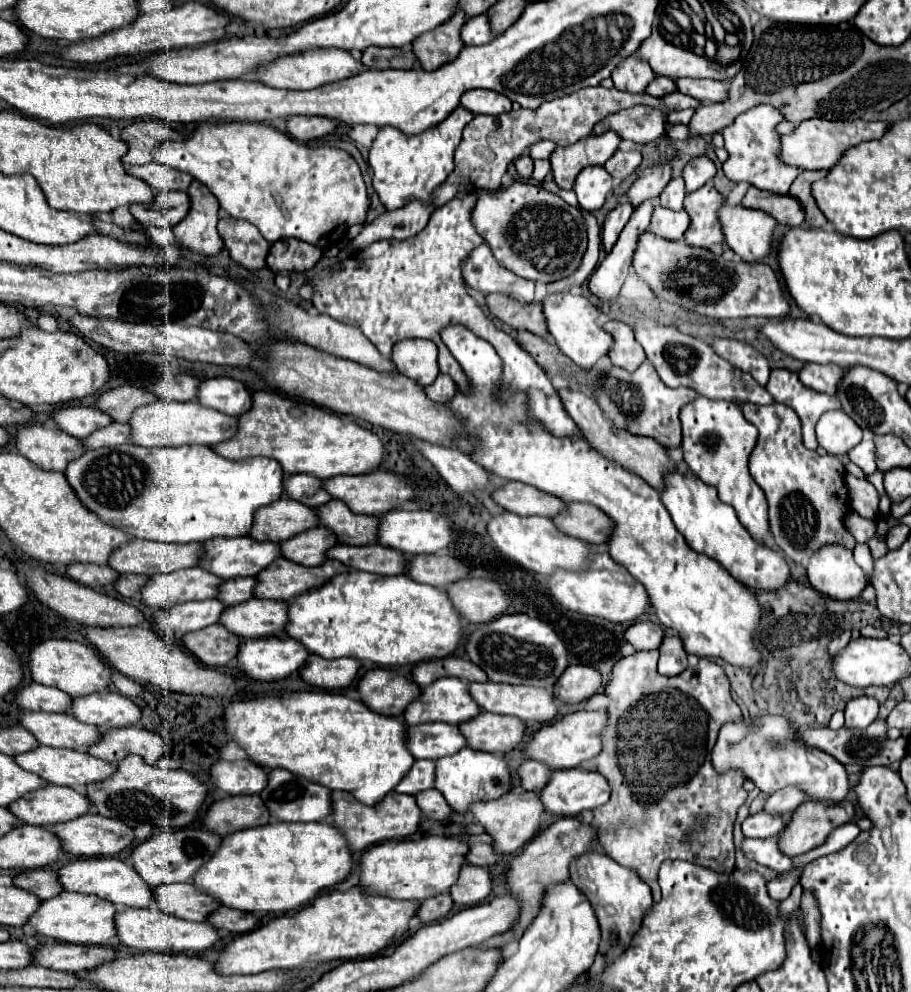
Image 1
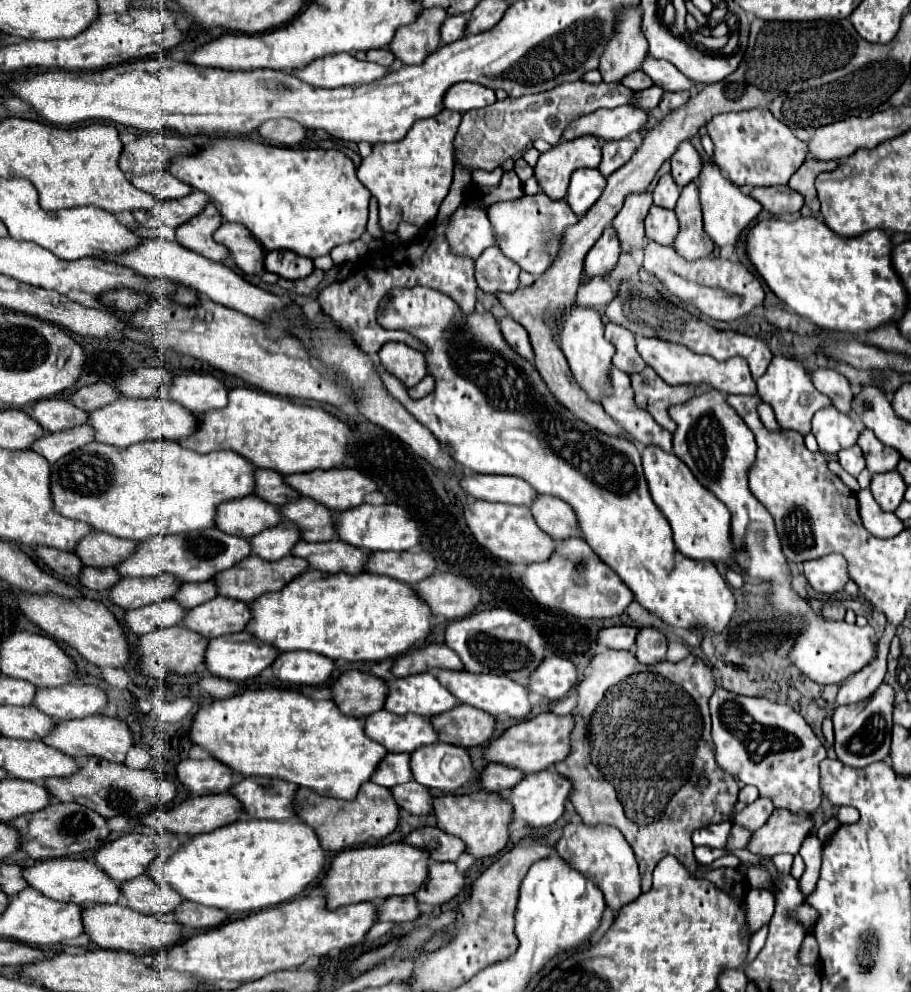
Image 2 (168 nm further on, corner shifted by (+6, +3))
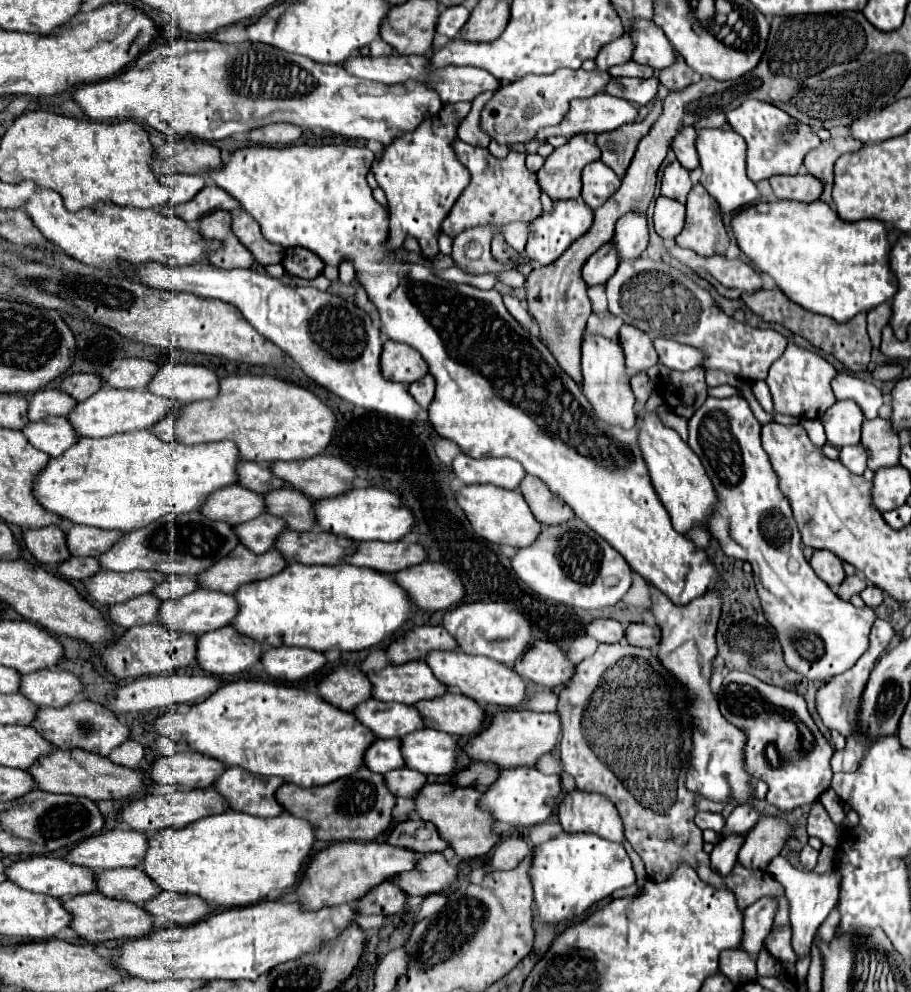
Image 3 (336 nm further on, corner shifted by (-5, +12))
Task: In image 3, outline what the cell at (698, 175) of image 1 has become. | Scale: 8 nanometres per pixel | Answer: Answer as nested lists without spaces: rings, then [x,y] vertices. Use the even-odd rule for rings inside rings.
[[[692,126],[682,128],[680,134],[676,134],[676,140],[672,140],[672,150],[678,162],[688,170],[694,170],[698,166],[698,152],[694,142],[696,142],[696,130]]]

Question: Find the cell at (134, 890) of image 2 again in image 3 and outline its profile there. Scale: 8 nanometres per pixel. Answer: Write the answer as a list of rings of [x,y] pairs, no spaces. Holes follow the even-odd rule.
[[[140,868],[102,870],[94,874],[94,880],[96,880],[96,892],[108,898],[134,902],[138,906],[142,906],[160,892],[160,888]]]

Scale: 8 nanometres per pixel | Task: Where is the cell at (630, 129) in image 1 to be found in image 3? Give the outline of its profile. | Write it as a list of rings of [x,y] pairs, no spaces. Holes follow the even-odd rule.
[[[596,94],[594,98],[576,98],[570,104],[568,114],[558,126],[538,130],[536,140],[546,142],[550,136],[572,138],[576,134],[600,134],[616,130],[622,124],[634,122],[638,110],[628,100],[614,98],[610,94]]]

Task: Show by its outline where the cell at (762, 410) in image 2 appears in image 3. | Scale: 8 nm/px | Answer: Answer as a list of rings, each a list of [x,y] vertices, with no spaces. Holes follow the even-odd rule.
[[[656,338],[654,340],[654,348],[658,350],[658,358],[664,366],[668,366],[670,370],[692,370],[696,366],[702,366],[704,362],[704,354],[692,346],[674,342],[674,340],[666,340],[666,338]]]

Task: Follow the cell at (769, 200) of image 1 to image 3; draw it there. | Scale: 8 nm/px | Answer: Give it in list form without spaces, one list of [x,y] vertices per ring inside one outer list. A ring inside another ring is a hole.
[[[796,174],[796,176],[772,176],[770,178],[774,196],[780,200],[798,200],[798,202],[812,202],[818,200],[824,184],[812,174]]]

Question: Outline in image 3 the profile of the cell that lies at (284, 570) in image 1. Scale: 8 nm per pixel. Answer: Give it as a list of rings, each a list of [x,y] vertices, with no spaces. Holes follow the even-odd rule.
[[[240,544],[228,558],[220,558],[220,562],[204,570],[204,574],[196,574],[196,582],[206,590],[234,594],[242,584],[270,578],[272,574],[282,572],[284,566],[286,562],[278,550],[272,548],[264,554],[254,554]]]

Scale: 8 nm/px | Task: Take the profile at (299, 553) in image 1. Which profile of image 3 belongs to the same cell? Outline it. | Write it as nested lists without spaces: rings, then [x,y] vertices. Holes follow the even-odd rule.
[[[266,512],[260,514],[260,518],[254,518],[252,522],[234,526],[236,538],[240,538],[240,544],[244,544],[254,554],[264,554],[266,550],[270,550],[284,528],[286,528],[286,522],[282,518],[276,518]]]

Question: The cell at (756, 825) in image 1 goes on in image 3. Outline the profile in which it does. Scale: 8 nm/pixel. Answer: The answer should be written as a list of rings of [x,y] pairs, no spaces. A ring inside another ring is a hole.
[[[724,836],[722,842],[714,846],[710,860],[712,860],[712,868],[718,870],[720,876],[728,876],[732,872],[742,842],[744,842],[744,836]]]

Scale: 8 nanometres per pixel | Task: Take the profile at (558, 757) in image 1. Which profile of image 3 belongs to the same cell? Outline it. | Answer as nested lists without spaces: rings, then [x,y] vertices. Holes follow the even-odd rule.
[[[506,710],[492,716],[492,722],[486,730],[474,736],[462,750],[474,762],[494,764],[498,768],[516,768],[516,766],[534,766],[536,760],[558,746],[560,740],[560,718],[558,714],[540,714],[532,710]]]

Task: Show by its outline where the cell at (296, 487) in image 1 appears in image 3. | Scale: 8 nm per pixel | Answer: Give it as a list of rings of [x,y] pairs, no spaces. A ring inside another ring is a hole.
[[[240,460],[240,470],[236,470],[236,474],[240,474],[240,482],[238,482],[240,486],[254,490],[258,494],[266,494],[270,490],[286,486],[282,480],[272,476],[268,466],[262,466],[262,464],[256,464],[256,462]]]

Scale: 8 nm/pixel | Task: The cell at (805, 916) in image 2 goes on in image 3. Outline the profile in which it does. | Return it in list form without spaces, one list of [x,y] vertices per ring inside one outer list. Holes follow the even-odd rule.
[[[776,856],[770,866],[768,872],[784,886],[786,890],[786,898],[790,900],[790,922],[792,922],[792,948],[796,950],[796,958],[804,958],[806,954],[810,954],[810,946],[814,940],[816,930],[820,928],[820,924],[826,920],[826,916],[830,914],[830,910],[836,906],[838,902],[838,888],[840,888],[840,870],[830,870],[828,874],[816,874],[816,872],[808,872],[808,870],[798,870],[794,866],[790,866],[790,862],[782,856]]]

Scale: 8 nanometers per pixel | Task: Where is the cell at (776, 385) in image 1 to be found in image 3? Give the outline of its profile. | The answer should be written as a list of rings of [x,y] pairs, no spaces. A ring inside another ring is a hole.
[[[790,342],[786,352],[770,366],[766,378],[766,384],[770,386],[774,410],[778,414],[788,414],[796,418],[820,418],[836,402],[830,388],[830,382],[836,374],[838,374],[836,368],[820,354],[804,350],[794,342]]]

